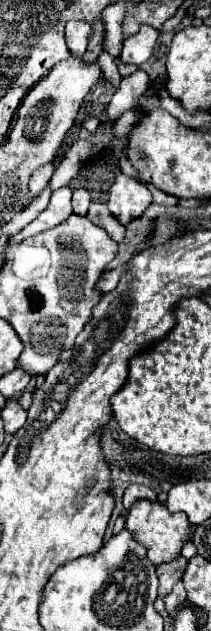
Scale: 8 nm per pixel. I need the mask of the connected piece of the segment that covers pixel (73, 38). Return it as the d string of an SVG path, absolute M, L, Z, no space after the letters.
M68 21L66 23L66 43L68 43L68 49L74 51L76 55L86 51L88 37L90 37L90 23L86 23L86 21Z

